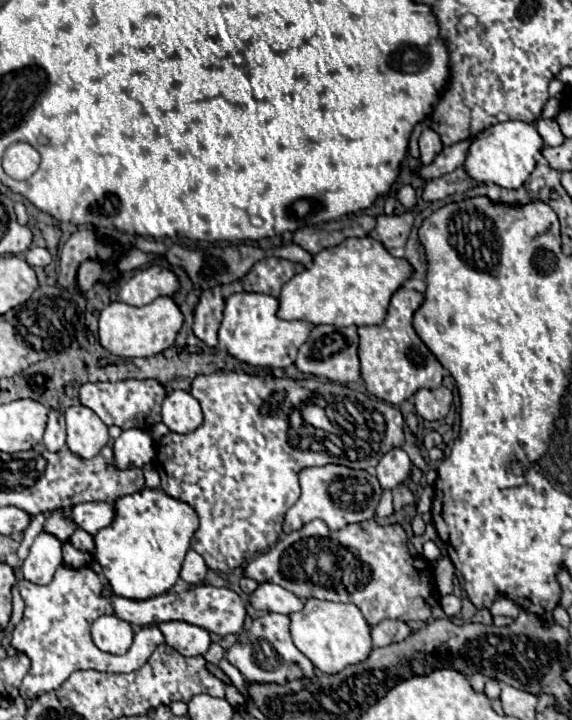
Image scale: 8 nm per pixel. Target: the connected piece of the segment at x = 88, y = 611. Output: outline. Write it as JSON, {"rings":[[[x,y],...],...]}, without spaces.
{"rings":[[[60,565],[50,585],[36,585],[28,579],[18,579],[18,589],[26,605],[22,621],[12,631],[10,645],[26,653],[32,661],[32,667],[20,685],[20,695],[24,699],[36,699],[46,691],[54,691],[70,677],[70,673],[80,669],[96,669],[108,673],[136,671],[148,661],[152,651],[160,643],[164,643],[160,629],[156,625],[150,625],[142,627],[134,635],[134,643],[126,655],[118,657],[100,651],[90,637],[90,625],[100,615],[113,614],[113,607],[106,597],[102,597],[104,581],[88,567],[74,569],[68,565]]]}

